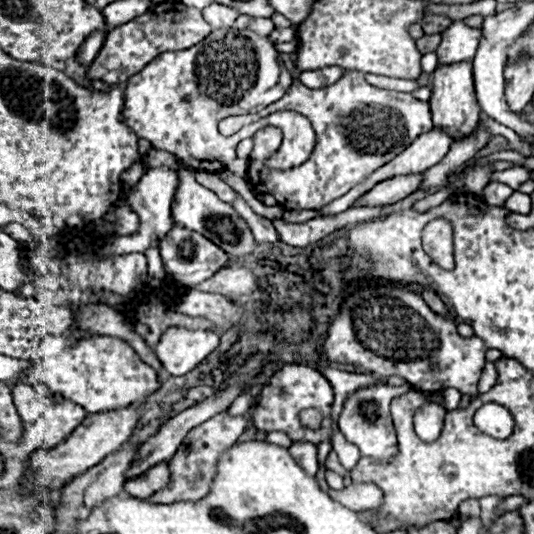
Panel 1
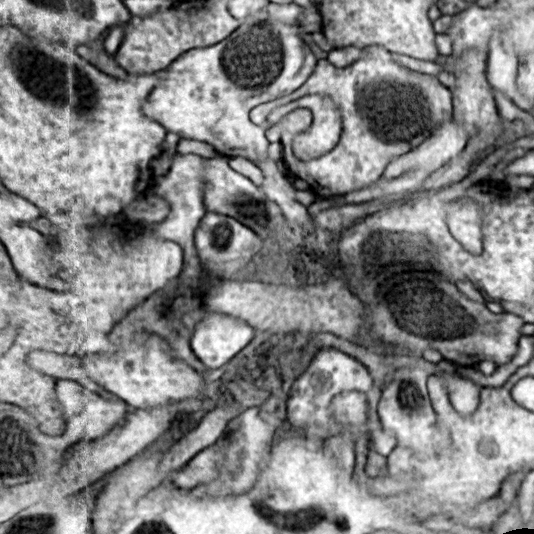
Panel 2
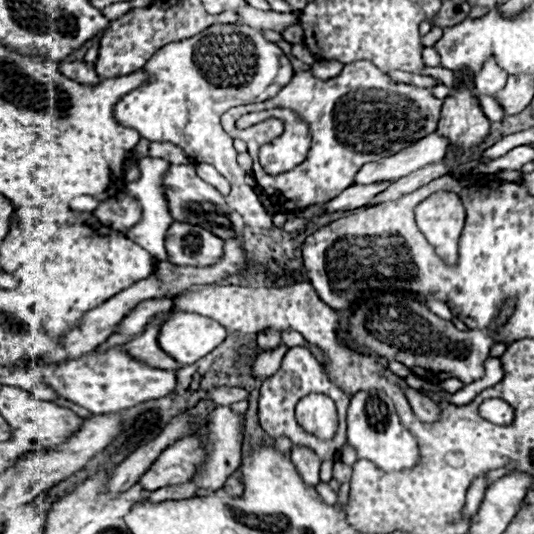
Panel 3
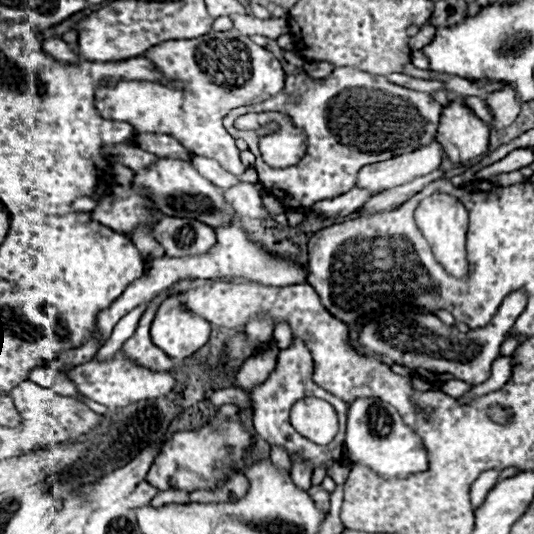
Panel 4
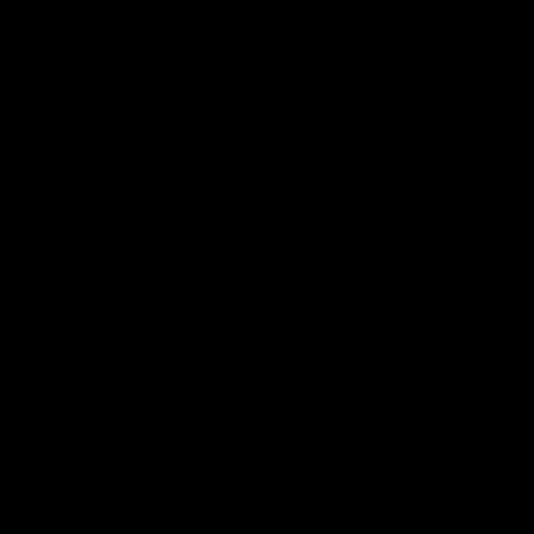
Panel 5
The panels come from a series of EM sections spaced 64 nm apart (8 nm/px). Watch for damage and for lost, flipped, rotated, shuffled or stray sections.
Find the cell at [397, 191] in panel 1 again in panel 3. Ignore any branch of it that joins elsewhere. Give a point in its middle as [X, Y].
[353, 198]

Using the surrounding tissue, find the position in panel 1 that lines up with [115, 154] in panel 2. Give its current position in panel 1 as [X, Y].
[89, 165]

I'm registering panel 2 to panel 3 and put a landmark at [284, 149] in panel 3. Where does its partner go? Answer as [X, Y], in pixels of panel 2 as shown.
[315, 136]

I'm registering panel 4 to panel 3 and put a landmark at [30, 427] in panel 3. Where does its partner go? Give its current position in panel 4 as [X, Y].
[46, 417]

